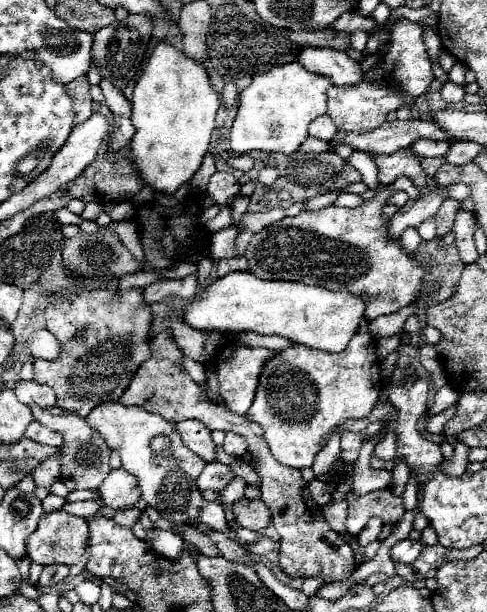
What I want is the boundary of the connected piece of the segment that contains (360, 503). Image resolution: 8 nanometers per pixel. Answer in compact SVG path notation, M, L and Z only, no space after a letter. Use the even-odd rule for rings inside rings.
M380 489L366 493L362 497L356 497L352 491L346 495L348 503L348 519L346 527L352 535L358 535L370 517L380 517L384 525L398 523L404 515L402 499L392 495L390 489Z

